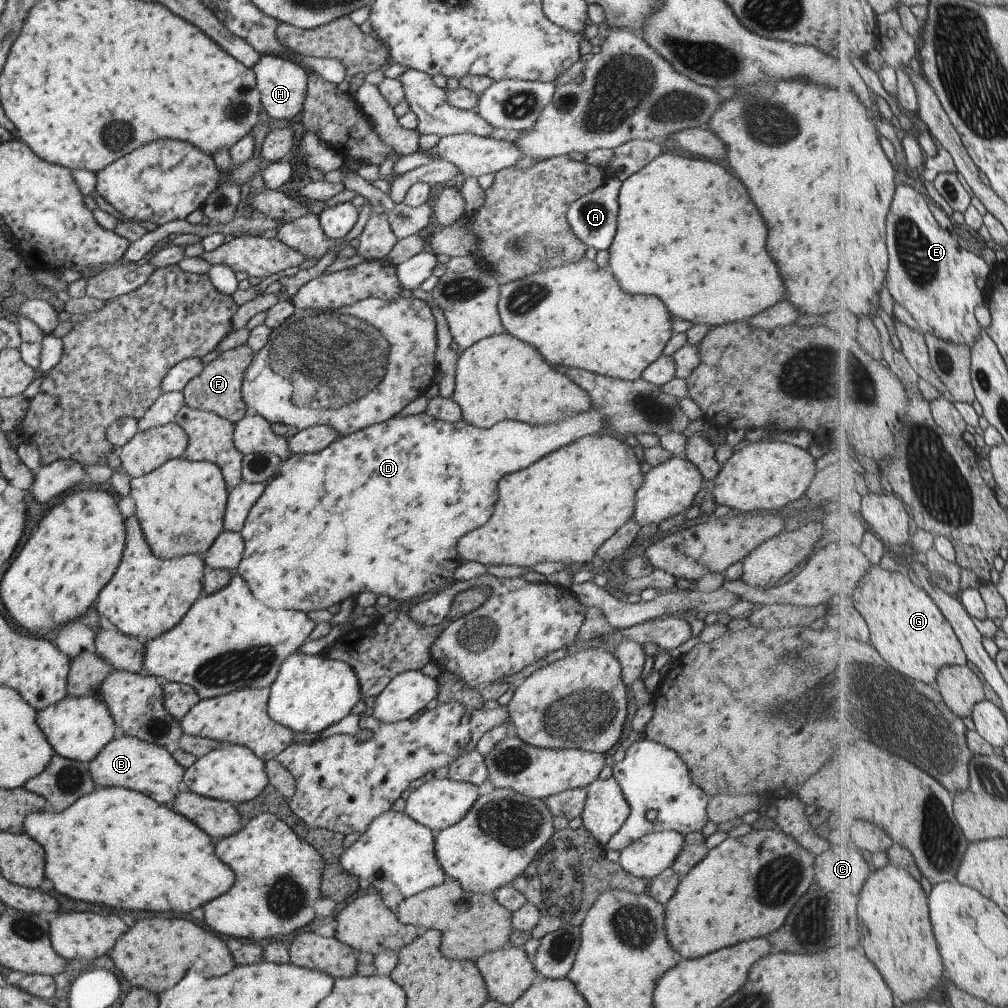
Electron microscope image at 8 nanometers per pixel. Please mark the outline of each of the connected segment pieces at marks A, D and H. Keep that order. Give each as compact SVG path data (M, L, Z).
M612 177L605 181L603 180L601 186L584 196L579 196L577 200L569 204L565 214L567 224L571 228L573 235L582 244L585 244L585 247L593 248L596 251L607 251L607 248L609 248L616 230L617 194L620 187L621 181Z
M594 408L587 410L587 412L581 412L581 414L575 414L575 416L569 416L569 418L563 418L563 420L557 420L557 422L541 424L541 426L529 426L523 422L505 420L505 422L491 426L489 430L477 430L475 426L465 424L465 422L449 424L449 422L433 420L431 416L420 413L415 414L415 416L403 416L403 418L395 416L359 432L339 437L320 452L290 454L285 460L279 460L275 474L265 482L261 496L249 508L243 528L238 532L241 540L243 540L243 552L241 552L241 560L239 560L234 574L239 574L247 582L251 594L258 601L273 610L289 609L304 613L311 612L311 610L323 610L333 606L333 604L343 602L345 598L353 598L361 592L373 592L376 596L385 594L391 598L391 601L399 600L399 602L423 597L424 594L437 591L454 582L453 572L461 564L461 558L455 552L455 544L457 544L455 540L459 536L463 536L465 532L479 528L481 524L485 524L485 520L489 520L489 516L493 514L493 506L497 502L497 480L503 474L509 474L509 472L515 472L515 470L529 466L531 462L539 460L541 456L569 444L569 440L607 432L607 424L609 424L609 416L603 410Z
M261 55L259 60L253 64L252 72L255 76L255 88L259 92L259 104L265 110L267 116L273 120L289 120L293 124L292 119L297 114L302 112L302 105L305 101L305 88L307 88L307 76L305 76L305 70L289 60L283 60L283 58L275 58L271 55Z

